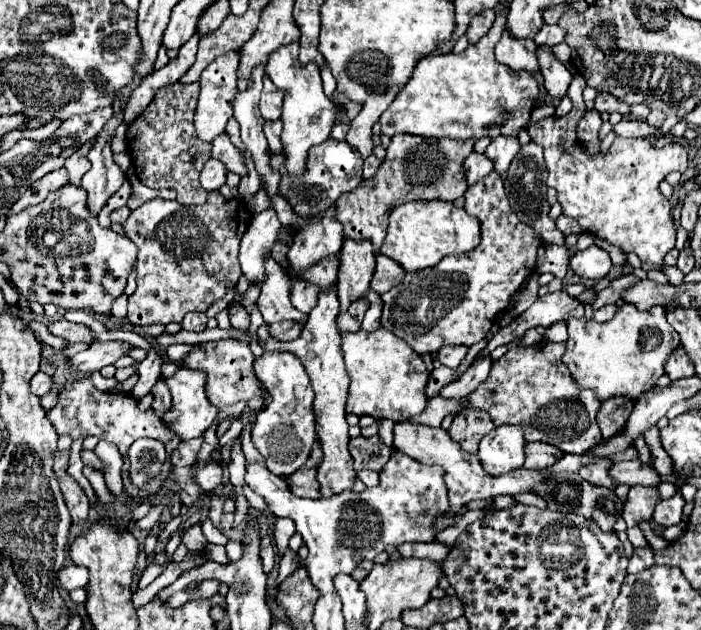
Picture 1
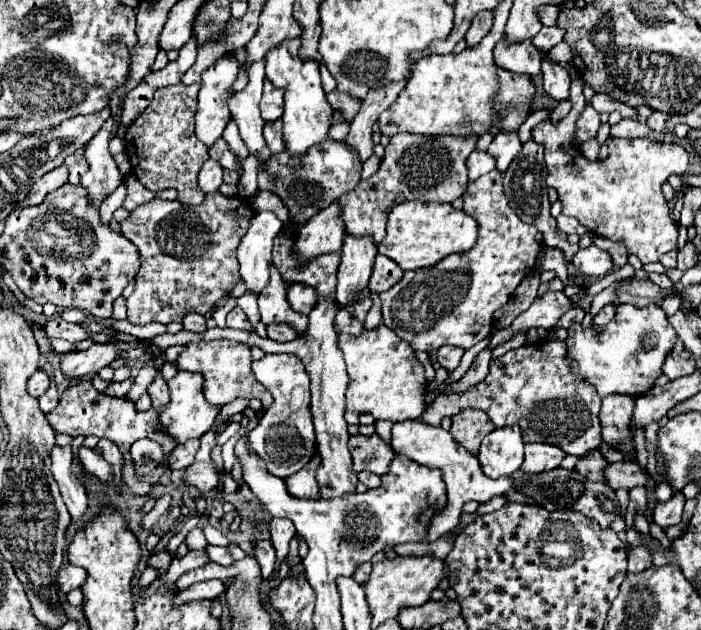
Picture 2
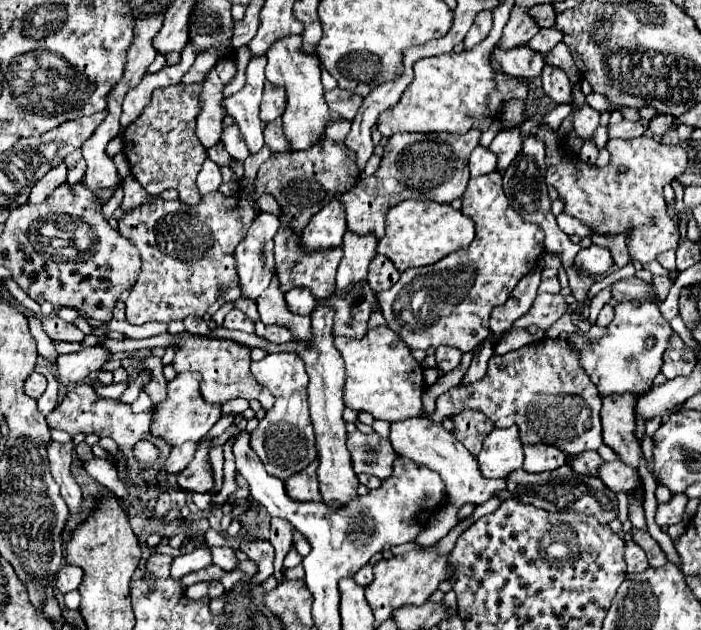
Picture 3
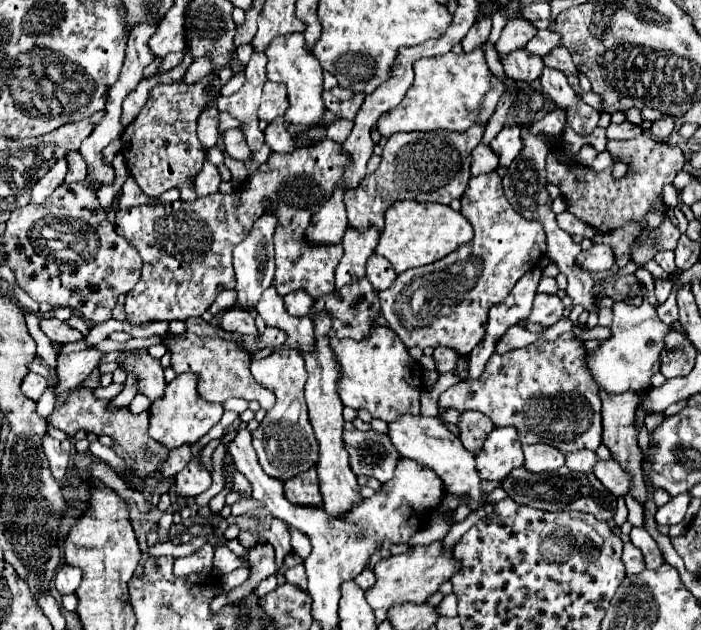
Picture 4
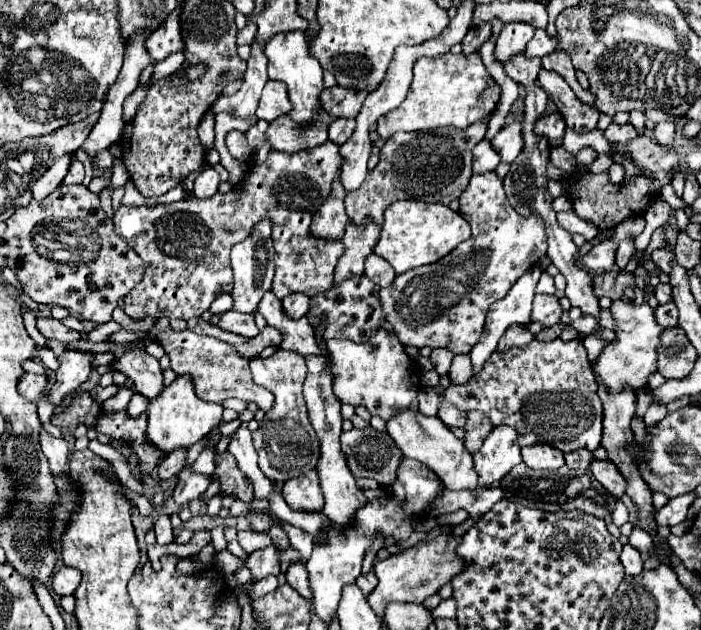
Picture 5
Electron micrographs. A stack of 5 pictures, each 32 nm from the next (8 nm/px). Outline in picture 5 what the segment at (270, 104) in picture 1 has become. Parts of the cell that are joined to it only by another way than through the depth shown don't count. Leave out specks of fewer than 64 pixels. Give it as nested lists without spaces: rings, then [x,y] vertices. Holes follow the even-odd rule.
[[[268,80],[266,86],[264,86],[264,90],[262,90],[260,106],[256,110],[258,120],[272,122],[278,116],[284,116],[288,110],[290,110],[290,100],[288,100],[284,82],[272,82],[272,80]]]

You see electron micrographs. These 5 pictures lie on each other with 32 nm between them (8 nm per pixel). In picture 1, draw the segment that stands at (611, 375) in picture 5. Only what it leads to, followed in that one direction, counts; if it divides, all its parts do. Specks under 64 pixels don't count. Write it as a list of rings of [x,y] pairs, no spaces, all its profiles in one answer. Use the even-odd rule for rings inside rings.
[[[622,304],[614,318],[604,324],[586,318],[570,318],[568,334],[562,362],[570,368],[574,382],[580,388],[594,390],[600,400],[612,396],[640,398],[654,388],[656,380],[664,374],[664,364],[670,354],[680,346],[680,336],[666,320],[666,310],[662,306],[642,312],[634,304]]]

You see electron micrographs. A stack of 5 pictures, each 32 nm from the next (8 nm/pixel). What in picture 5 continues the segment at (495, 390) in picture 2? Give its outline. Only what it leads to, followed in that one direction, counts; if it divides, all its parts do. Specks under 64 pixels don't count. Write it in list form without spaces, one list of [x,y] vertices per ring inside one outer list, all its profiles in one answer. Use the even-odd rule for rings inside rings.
[[[560,338],[552,342],[534,340],[526,348],[510,348],[506,352],[494,352],[484,364],[482,372],[470,378],[468,384],[452,384],[444,390],[442,398],[454,404],[458,410],[478,410],[486,414],[494,426],[512,426],[518,430],[518,444],[550,444],[562,452],[574,452],[580,448],[596,450],[602,438],[602,402],[598,398],[598,384],[590,370],[586,348],[580,340],[564,342]]]

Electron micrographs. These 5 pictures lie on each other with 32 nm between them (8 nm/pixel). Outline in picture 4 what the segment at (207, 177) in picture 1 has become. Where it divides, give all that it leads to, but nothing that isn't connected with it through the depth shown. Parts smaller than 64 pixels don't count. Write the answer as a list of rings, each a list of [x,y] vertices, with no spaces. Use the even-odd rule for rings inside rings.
[[[206,160],[206,162],[204,162],[204,168],[202,168],[200,174],[196,176],[194,186],[196,186],[198,196],[208,196],[208,194],[212,194],[212,192],[218,190],[220,182],[222,182],[222,178],[220,178],[218,168],[216,168],[212,162]]]

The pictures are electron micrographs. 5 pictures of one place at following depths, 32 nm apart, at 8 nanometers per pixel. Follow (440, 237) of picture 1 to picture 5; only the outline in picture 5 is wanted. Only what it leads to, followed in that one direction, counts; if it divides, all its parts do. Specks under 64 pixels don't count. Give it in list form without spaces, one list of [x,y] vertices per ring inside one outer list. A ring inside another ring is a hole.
[[[402,200],[386,208],[380,240],[374,246],[374,254],[388,260],[390,266],[396,270],[396,274],[402,274],[410,268],[438,262],[470,236],[472,236],[470,224],[462,218],[462,214],[450,210],[448,206]]]

